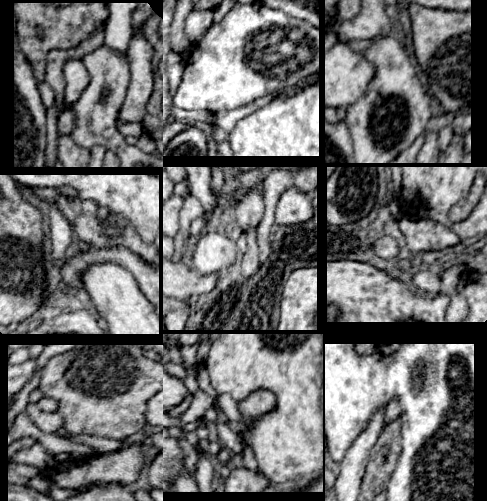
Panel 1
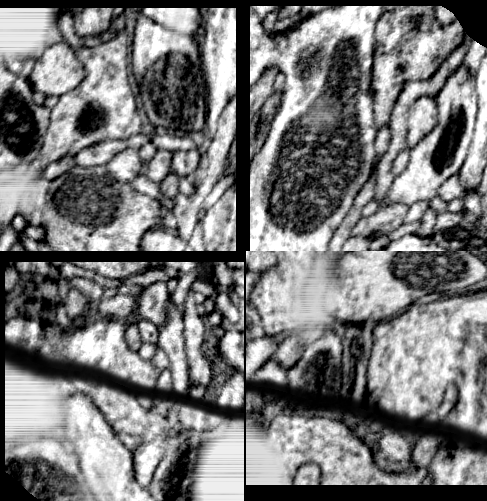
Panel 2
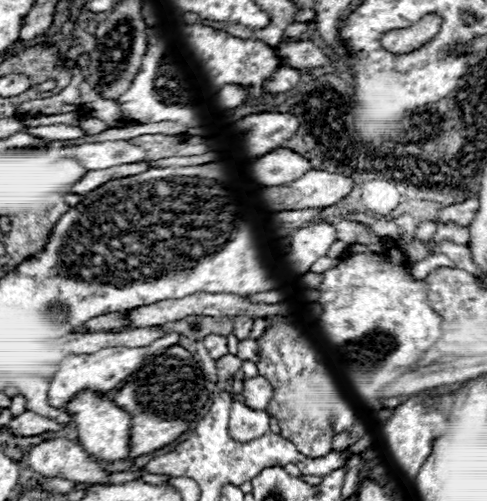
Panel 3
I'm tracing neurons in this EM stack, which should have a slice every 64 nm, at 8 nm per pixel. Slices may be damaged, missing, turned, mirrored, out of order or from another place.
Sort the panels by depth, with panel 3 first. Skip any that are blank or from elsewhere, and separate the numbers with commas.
3, 2, 1

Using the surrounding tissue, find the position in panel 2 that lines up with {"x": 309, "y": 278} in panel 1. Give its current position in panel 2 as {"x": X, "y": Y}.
{"x": 295, "y": 431}

